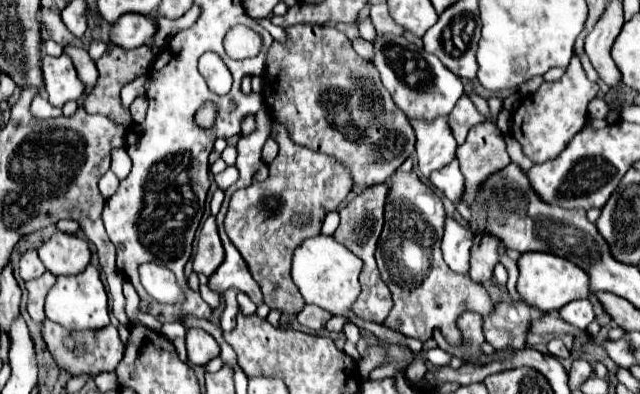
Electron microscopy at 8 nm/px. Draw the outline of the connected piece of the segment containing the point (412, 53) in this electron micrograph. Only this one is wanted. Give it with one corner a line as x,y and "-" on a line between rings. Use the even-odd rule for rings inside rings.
377,36
373,64
377,66
381,80
391,92
395,104
407,114
409,120
431,122
439,116
447,116
455,102
463,96
461,80
451,70
447,70
439,58
427,54
423,48
409,46
409,42
401,36

